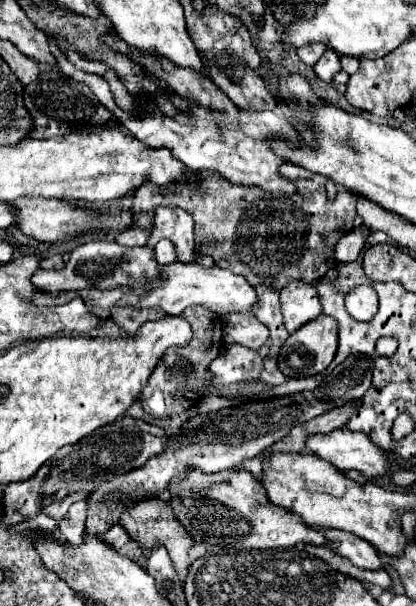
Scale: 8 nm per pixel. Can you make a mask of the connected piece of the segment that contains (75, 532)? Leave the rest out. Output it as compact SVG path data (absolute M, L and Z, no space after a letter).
M85 501L73 503L69 507L67 517L63 517L59 521L57 535L61 539L65 539L67 543L81 545L83 543L83 537L85 537L85 513L87 513L87 503Z

